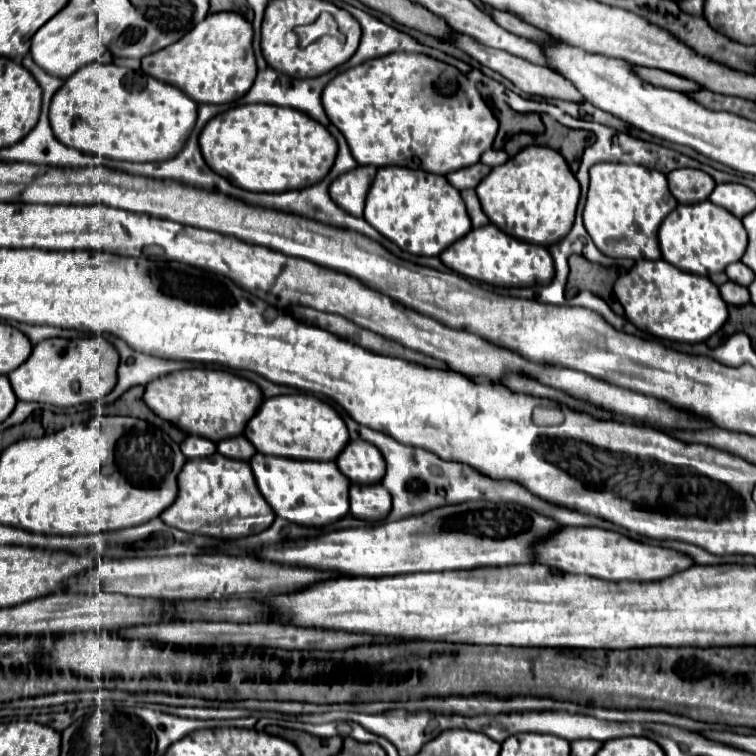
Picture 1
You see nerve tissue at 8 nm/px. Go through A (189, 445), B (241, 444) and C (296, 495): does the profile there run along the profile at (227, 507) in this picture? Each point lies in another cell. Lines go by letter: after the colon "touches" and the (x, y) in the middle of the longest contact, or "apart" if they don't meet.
A: touches (201, 457)
B: touches (231, 457)
C: touches (260, 491)

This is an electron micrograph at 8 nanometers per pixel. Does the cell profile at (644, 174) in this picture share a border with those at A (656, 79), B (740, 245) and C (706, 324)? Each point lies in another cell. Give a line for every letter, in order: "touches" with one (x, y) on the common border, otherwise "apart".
A: apart
B: touches (659, 228)
C: touches (648, 259)

